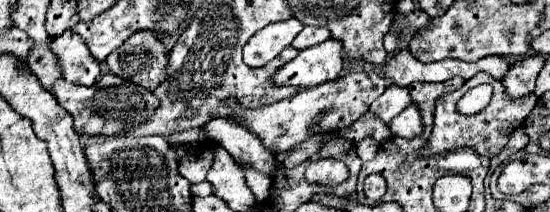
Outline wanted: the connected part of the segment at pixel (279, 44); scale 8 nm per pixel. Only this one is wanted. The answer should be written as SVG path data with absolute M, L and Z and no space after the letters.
M299 19L281 21L275 25L267 25L261 31L257 31L247 45L243 47L243 59L249 67L263 67L271 59L275 59L285 47L291 45L291 41L297 37L297 33L305 25L299 23Z

